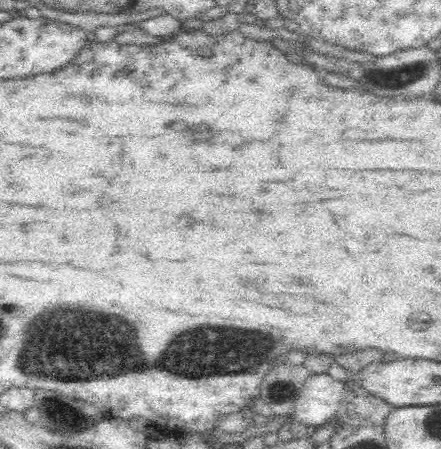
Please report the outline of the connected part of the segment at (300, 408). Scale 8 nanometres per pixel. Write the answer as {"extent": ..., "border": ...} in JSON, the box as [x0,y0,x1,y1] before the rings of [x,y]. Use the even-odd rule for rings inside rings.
{"extent":[292,372,345,430],"border":[[[326,372],[308,376],[294,401],[292,417],[310,430],[336,419],[345,383]]]}

